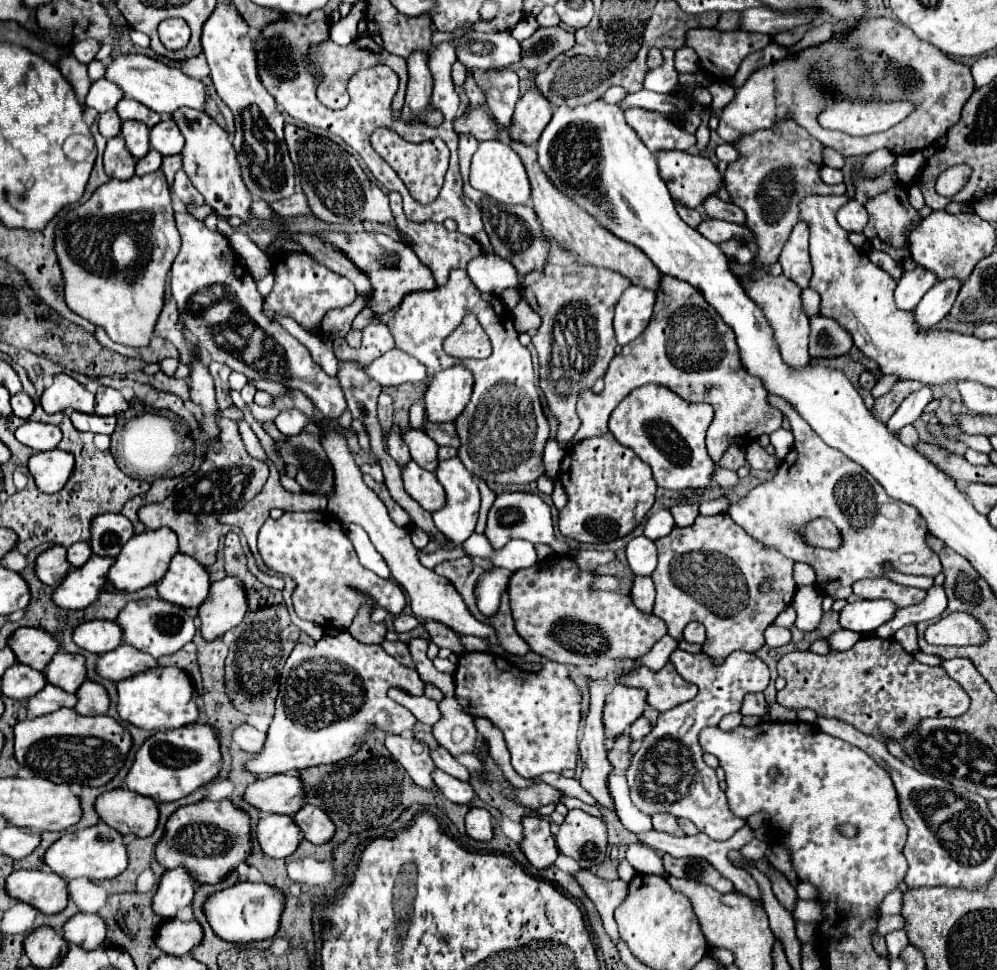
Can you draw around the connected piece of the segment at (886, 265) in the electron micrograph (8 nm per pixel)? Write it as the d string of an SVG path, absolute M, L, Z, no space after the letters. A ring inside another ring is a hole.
M872 250L870 254L868 254L868 258L876 264L876 266L880 266L882 270L886 270L894 280L898 280L900 276L902 276L902 268L888 256L888 254L884 254L884 252L878 252L878 250Z

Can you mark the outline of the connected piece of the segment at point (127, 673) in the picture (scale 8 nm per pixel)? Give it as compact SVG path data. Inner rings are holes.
M120 644L112 652L100 654L96 670L102 678L120 682L134 674L150 670L152 666L158 666L158 662L154 658L148 658L148 654L138 652L136 648L132 648L128 644Z

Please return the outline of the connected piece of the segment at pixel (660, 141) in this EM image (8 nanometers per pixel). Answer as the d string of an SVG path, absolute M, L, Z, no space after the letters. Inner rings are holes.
M642 108L624 110L628 126L640 136L644 146L656 154L660 150L692 150L696 136L676 126L668 116Z

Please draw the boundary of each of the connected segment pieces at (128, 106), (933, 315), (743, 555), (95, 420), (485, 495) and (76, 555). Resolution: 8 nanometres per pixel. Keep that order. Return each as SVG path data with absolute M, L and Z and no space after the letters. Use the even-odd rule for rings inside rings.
M122 98L122 100L116 104L116 112L118 112L120 120L140 120L140 122L144 122L148 128L156 126L156 124L162 120L160 114L148 110L144 104L140 104L140 102L136 102L136 100L126 100L126 98Z
M948 278L948 280L938 282L936 286L932 286L926 292L926 298L920 300L920 304L914 310L916 326L920 330L934 328L950 312L960 286L962 286L962 282L956 278Z
M728 514L698 516L688 528L676 526L668 536L656 540L656 548L658 566L652 572L656 602L652 614L666 622L668 634L676 640L682 638L688 622L702 622L706 626L704 652L716 662L722 662L734 650L760 650L764 646L764 630L794 598L796 582L792 570L796 562L784 558L776 548L760 546ZM768 576L774 578L772 592L760 594L758 586Z
M72 412L72 424L80 432L94 432L94 434L112 434L116 428L116 416L98 416L98 414L80 414Z
M476 478L476 482L478 482L480 494L482 494L482 506L484 506L484 508L490 508L490 506L492 506L492 502L494 502L494 498L496 498L496 494L494 494L494 492L488 488L488 484L486 484L484 480Z
M78 542L76 546L70 546L70 548L68 548L68 560L70 560L70 564L72 564L74 568L82 566L90 556L92 556L92 548L90 548L90 544L86 544L86 542Z

